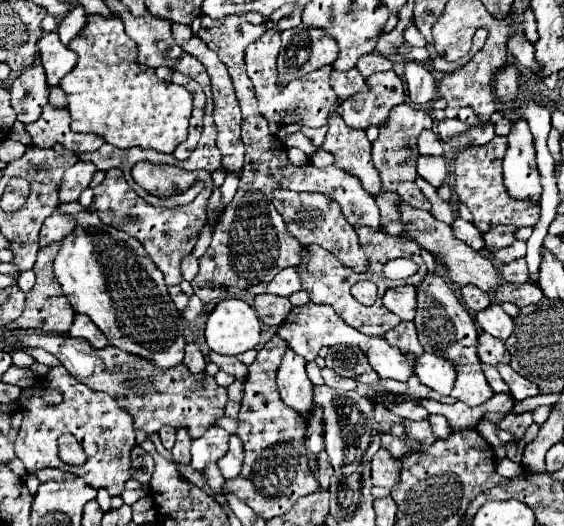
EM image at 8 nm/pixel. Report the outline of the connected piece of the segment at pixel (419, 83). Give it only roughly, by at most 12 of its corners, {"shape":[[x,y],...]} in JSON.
{"shape":[[405,62],[409,100],[427,104],[437,98],[437,80],[423,64]]}

